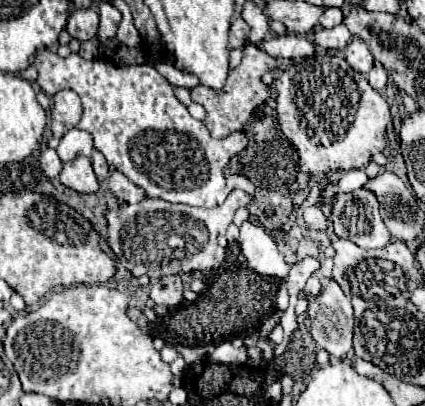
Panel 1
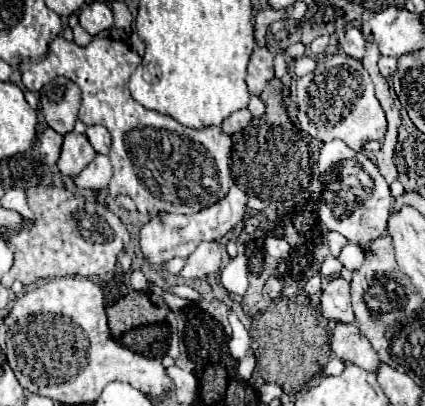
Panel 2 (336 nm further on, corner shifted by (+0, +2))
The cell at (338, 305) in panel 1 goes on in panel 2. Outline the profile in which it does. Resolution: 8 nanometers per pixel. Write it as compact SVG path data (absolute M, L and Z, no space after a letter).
M334 278L324 284L320 310L322 316L330 322L354 322L354 312L350 304L350 284L344 278Z

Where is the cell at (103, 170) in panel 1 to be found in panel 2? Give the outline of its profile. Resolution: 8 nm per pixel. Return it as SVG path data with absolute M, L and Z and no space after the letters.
M96 154L96 158L74 178L78 188L90 188L90 190L102 190L108 186L112 176L112 164L110 158L104 154Z

